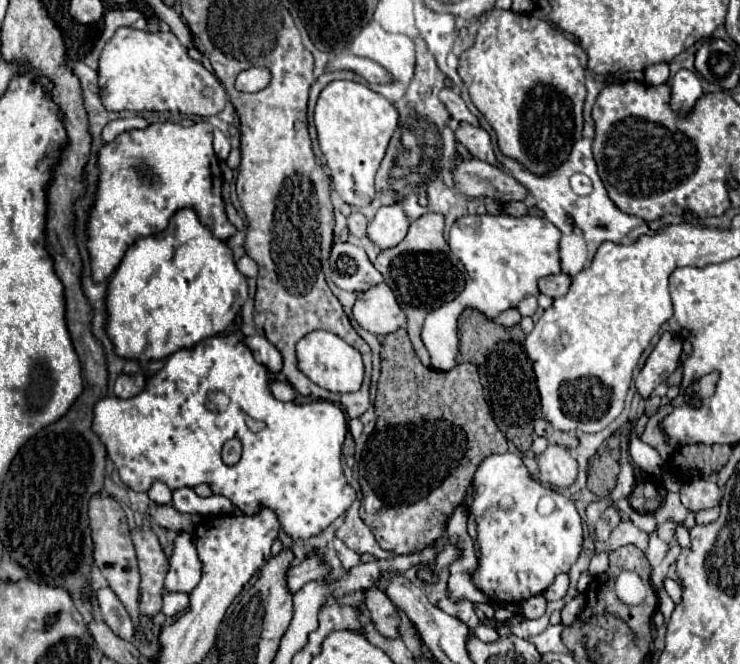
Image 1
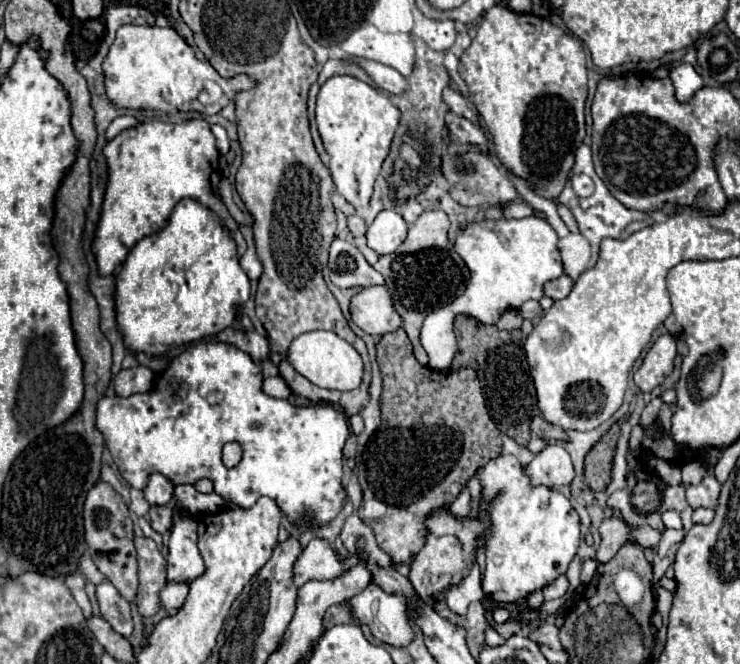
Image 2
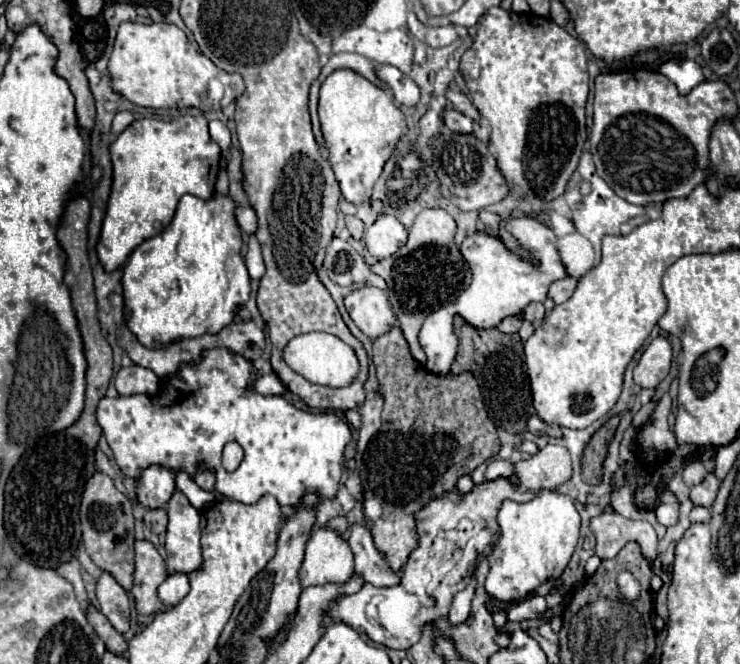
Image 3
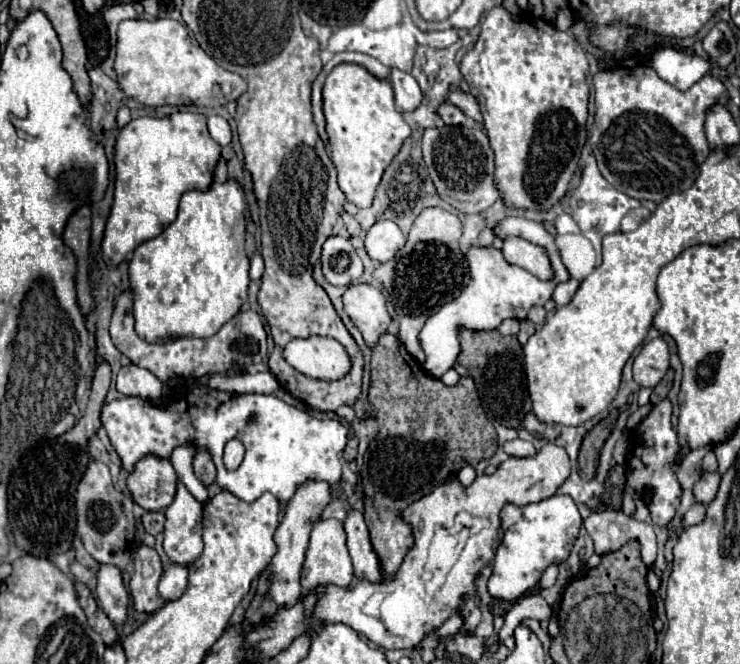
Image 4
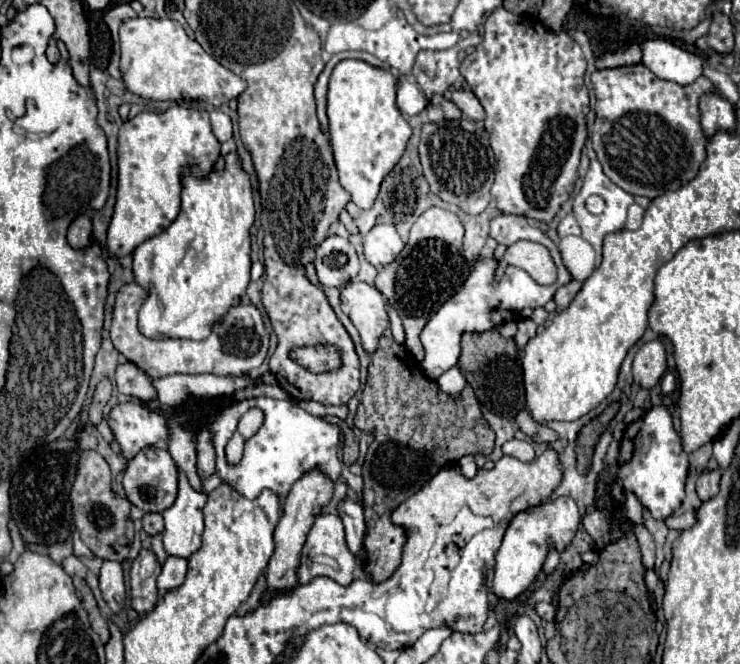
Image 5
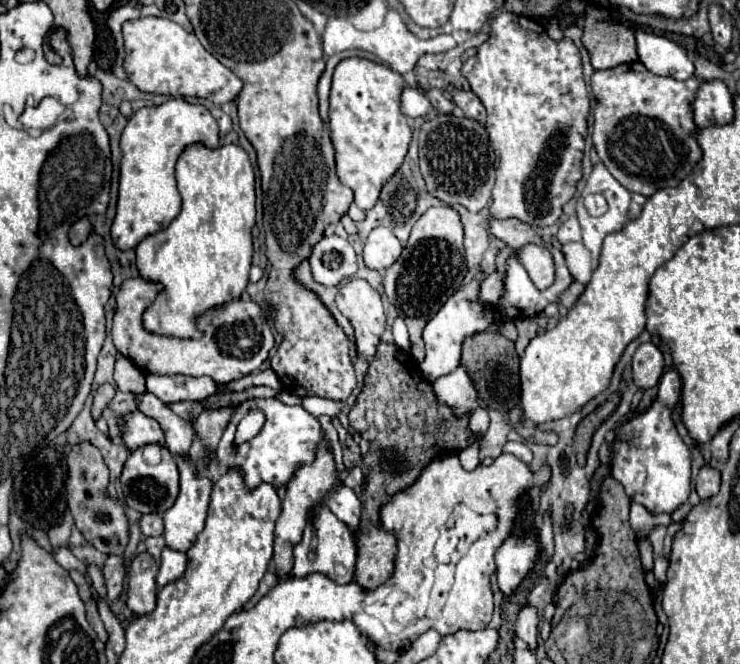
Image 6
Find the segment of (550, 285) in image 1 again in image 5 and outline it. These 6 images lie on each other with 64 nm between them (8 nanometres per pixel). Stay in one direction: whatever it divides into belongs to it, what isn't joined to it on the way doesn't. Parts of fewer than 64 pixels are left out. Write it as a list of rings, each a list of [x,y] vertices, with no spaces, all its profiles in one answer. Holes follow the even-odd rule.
[[[572,280],[566,286],[562,286],[554,296],[554,302],[558,304],[558,308],[566,308],[576,298],[580,288],[582,288],[582,282],[578,282],[578,280]]]

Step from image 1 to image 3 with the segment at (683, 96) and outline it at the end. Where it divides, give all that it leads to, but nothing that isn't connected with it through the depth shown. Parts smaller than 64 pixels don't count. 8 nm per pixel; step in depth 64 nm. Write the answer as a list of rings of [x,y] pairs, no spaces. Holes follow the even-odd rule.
[[[670,58],[658,66],[658,72],[668,76],[668,80],[672,80],[672,84],[678,88],[680,94],[688,94],[696,84],[704,80],[702,66],[690,58],[684,60]]]

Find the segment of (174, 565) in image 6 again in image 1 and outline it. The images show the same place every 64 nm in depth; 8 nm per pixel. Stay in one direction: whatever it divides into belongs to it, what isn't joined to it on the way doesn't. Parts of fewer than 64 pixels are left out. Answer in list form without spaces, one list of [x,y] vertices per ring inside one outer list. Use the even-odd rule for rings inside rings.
[[[164,592],[164,606],[162,612],[166,616],[178,616],[188,606],[188,594],[186,592]]]

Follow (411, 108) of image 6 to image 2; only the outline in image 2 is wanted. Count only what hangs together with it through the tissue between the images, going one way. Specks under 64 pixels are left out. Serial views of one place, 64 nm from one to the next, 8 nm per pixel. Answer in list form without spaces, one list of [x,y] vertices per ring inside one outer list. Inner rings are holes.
[[[354,58],[370,76],[372,80],[384,88],[386,92],[394,94],[394,96],[402,96],[404,92],[408,92],[408,80],[404,76],[400,76],[400,72],[396,72],[394,68],[388,68],[380,62],[372,62],[366,58]]]

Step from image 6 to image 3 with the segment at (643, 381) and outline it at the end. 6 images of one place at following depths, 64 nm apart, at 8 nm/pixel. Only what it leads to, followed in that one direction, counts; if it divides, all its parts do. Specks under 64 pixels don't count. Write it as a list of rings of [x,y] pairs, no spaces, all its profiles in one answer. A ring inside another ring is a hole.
[[[658,336],[642,352],[634,368],[634,382],[640,388],[656,388],[670,372],[670,364],[672,364],[672,346],[664,336]]]

